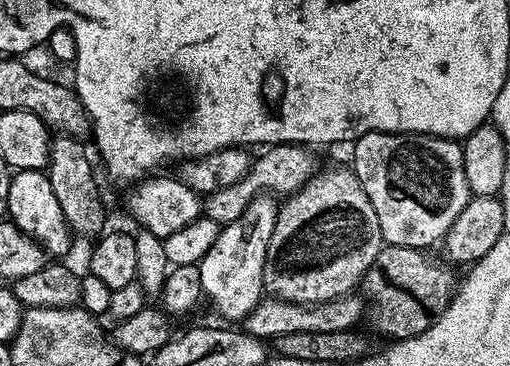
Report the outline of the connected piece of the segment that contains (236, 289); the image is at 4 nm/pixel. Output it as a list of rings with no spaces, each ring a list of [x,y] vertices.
[[[270,194],[253,198],[241,218],[233,218],[233,222],[220,227],[217,242],[213,242],[205,258],[198,263],[203,295],[208,301],[211,299],[212,306],[227,319],[224,321],[246,321],[247,315],[264,299],[265,258],[269,238],[273,238],[273,226],[277,226],[279,210],[276,197]]]

